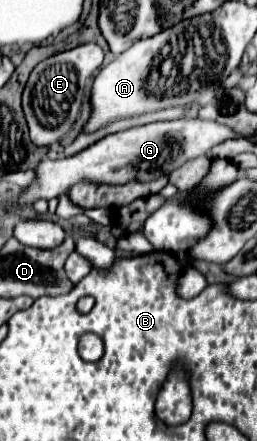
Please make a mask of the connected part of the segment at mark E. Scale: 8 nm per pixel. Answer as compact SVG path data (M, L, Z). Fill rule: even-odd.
M83 44L67 52L59 52L41 64L33 68L25 92L23 92L23 112L31 130L31 140L37 146L57 144L75 124L83 94L85 94L85 82L89 76L93 76L101 66L101 48L97 44Z

